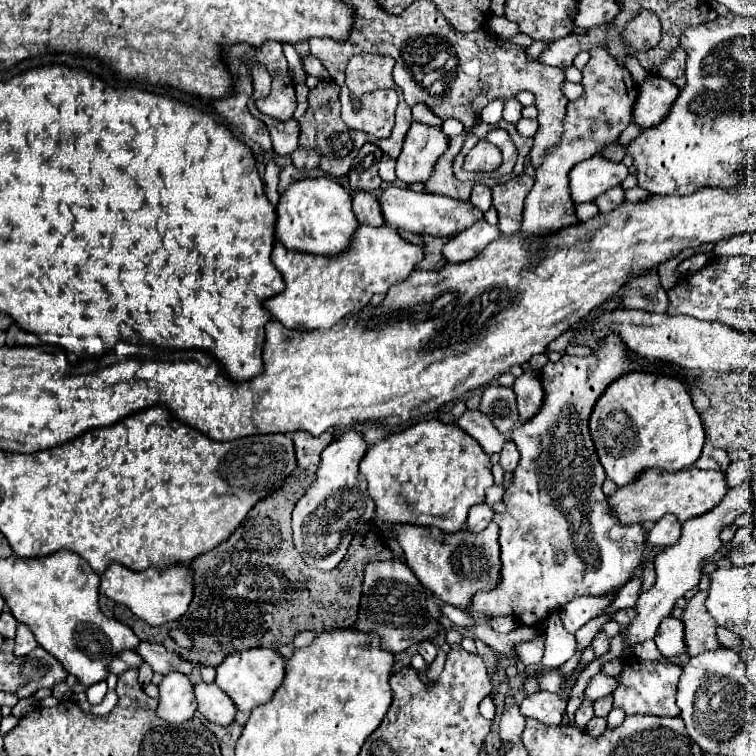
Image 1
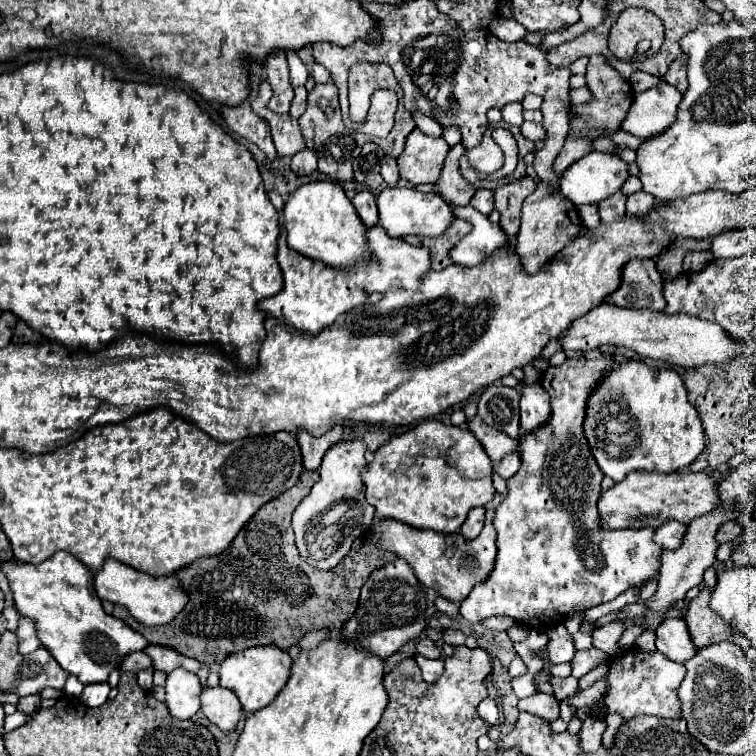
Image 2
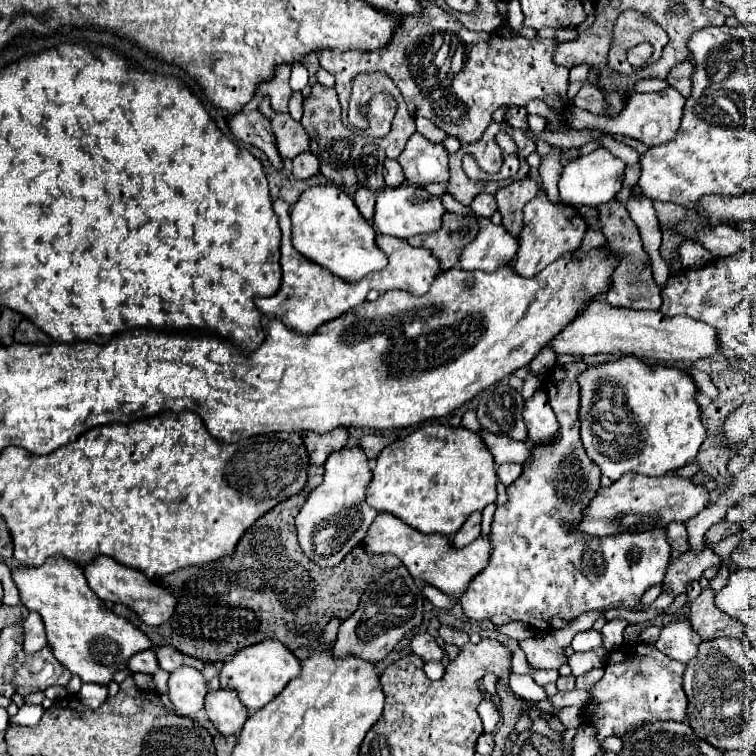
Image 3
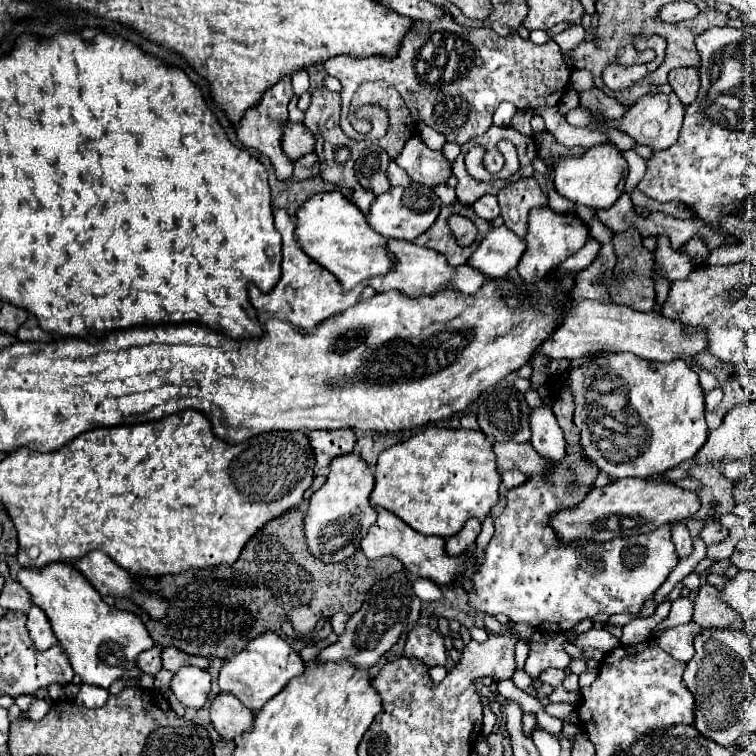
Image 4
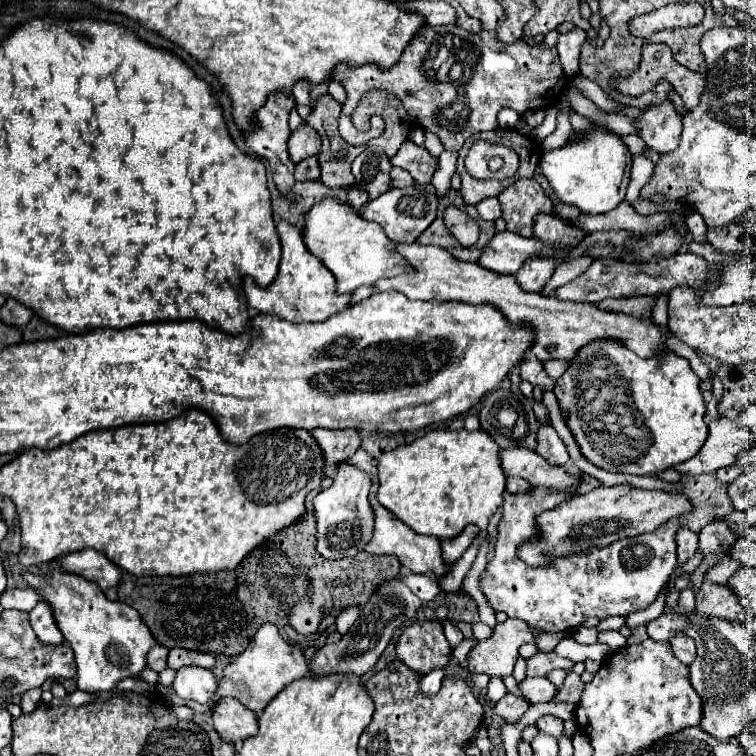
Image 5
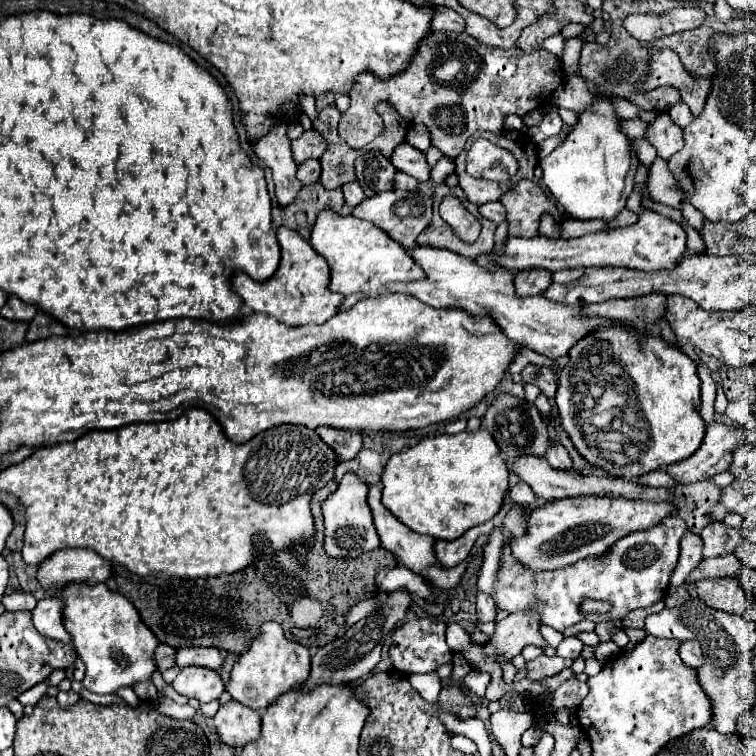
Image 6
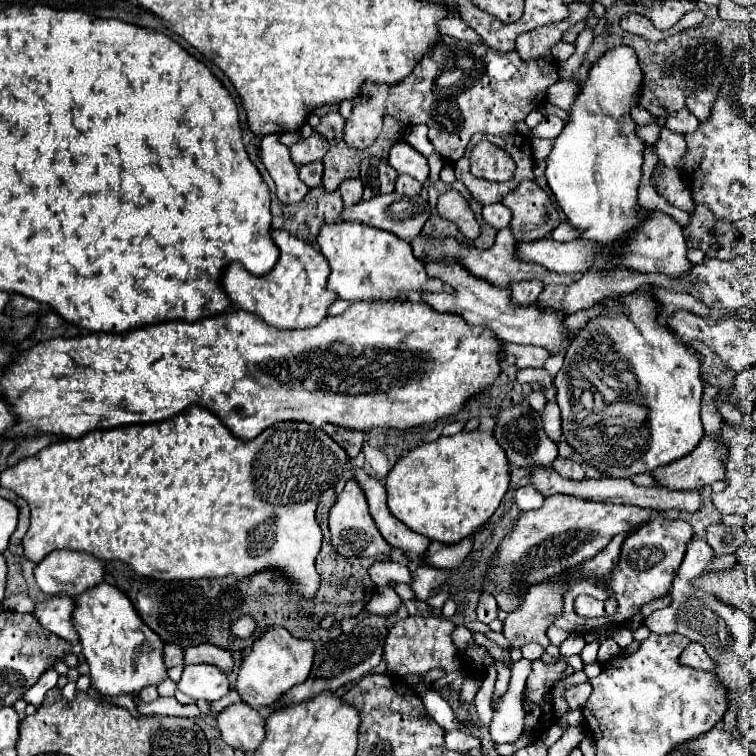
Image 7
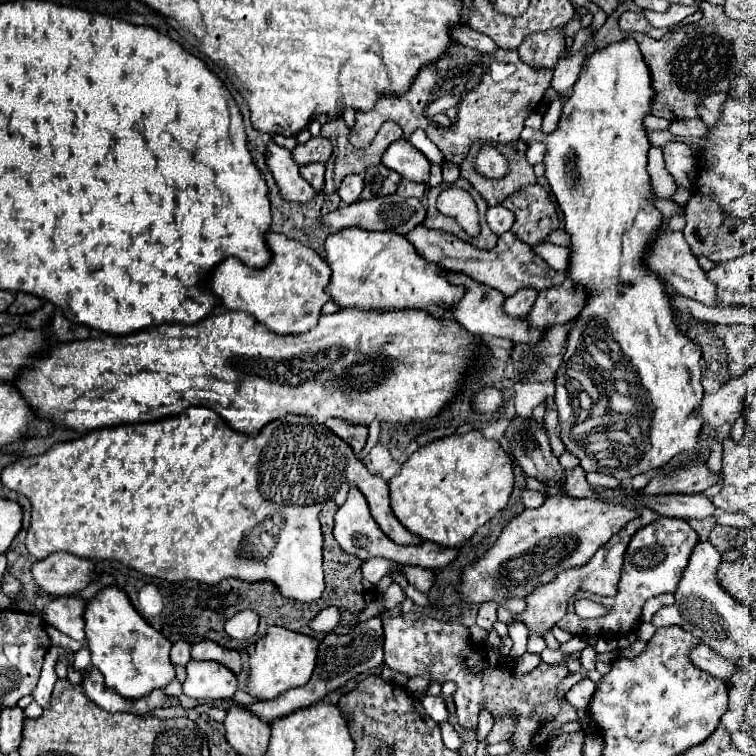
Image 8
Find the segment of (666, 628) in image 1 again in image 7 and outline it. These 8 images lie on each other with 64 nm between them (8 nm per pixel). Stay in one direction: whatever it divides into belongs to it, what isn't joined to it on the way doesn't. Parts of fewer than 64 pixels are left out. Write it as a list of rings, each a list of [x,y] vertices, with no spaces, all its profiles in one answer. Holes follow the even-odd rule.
[[[698,642],[688,644],[688,648],[682,652],[682,662],[686,666],[692,666],[696,670],[706,670],[706,672],[716,668],[716,662],[706,654],[706,650]]]

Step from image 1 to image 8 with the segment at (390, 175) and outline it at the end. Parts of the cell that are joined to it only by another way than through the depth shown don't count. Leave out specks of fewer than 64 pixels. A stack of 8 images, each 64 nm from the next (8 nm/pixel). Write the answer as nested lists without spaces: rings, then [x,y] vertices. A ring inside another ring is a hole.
[[[402,180],[398,186],[398,196],[406,196],[406,198],[422,198],[424,192],[426,192],[426,184],[418,184],[410,180]]]

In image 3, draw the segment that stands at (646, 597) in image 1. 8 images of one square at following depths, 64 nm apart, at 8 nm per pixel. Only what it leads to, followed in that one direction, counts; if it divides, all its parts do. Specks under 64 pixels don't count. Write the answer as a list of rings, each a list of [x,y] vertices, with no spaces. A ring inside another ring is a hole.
[[[708,544],[700,554],[694,554],[692,550],[686,554],[676,554],[670,560],[670,566],[668,566],[668,572],[664,578],[664,586],[668,586],[670,592],[680,594],[686,590],[686,584],[690,580],[700,580],[700,576],[706,568],[720,566],[720,562],[722,562],[722,558],[716,556],[708,548]]]

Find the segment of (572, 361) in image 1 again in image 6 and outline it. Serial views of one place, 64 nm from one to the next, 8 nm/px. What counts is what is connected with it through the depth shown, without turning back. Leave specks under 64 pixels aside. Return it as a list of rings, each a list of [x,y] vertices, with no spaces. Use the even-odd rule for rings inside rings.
[[[512,506],[512,510],[508,512],[506,520],[504,520],[504,528],[508,530],[508,538],[514,536],[522,536],[524,534],[524,526],[526,526],[526,512],[520,506]],[[668,516],[648,530],[624,536],[598,558],[586,558],[562,570],[538,572],[536,576],[530,570],[522,568],[510,554],[510,548],[504,546],[502,568],[498,570],[498,582],[494,584],[496,592],[492,594],[492,598],[498,608],[512,614],[524,610],[524,592],[542,592],[542,624],[548,624],[560,632],[580,620],[592,620],[596,624],[606,620],[622,620],[628,612],[636,608],[648,608],[664,598],[670,586],[670,576],[678,564],[680,540],[684,538],[684,532],[688,532],[684,520],[678,516]],[[582,598],[606,600],[612,604],[612,610],[608,614],[580,614],[578,604],[582,602]]]

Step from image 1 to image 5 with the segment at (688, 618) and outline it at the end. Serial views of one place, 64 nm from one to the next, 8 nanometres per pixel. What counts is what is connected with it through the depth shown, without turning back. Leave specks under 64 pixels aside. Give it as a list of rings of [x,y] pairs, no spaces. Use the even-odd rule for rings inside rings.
[[[702,582],[702,586],[696,592],[696,610],[702,616],[720,616],[726,620],[738,620],[742,624],[748,624],[752,618],[752,612],[740,608],[740,600],[736,600],[736,594],[728,584],[714,584],[714,582]]]

